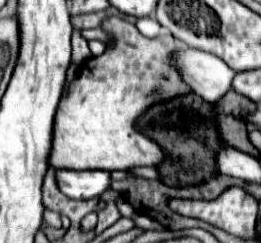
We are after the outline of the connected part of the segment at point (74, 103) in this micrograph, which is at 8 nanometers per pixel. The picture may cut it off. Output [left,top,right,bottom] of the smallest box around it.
[51,16,189,172]

